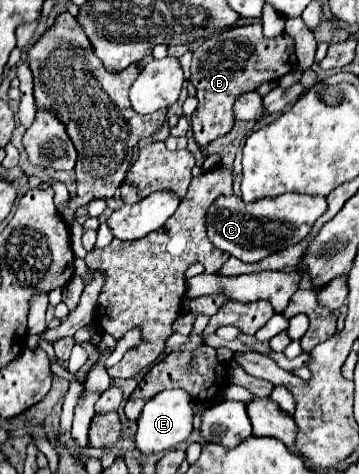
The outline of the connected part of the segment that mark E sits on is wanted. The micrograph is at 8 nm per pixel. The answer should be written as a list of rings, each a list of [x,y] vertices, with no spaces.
[[[184,389],[162,391],[160,395],[152,397],[142,409],[142,415],[138,419],[138,431],[136,431],[136,447],[142,453],[174,449],[178,443],[190,437],[192,419],[194,419],[194,401]]]

